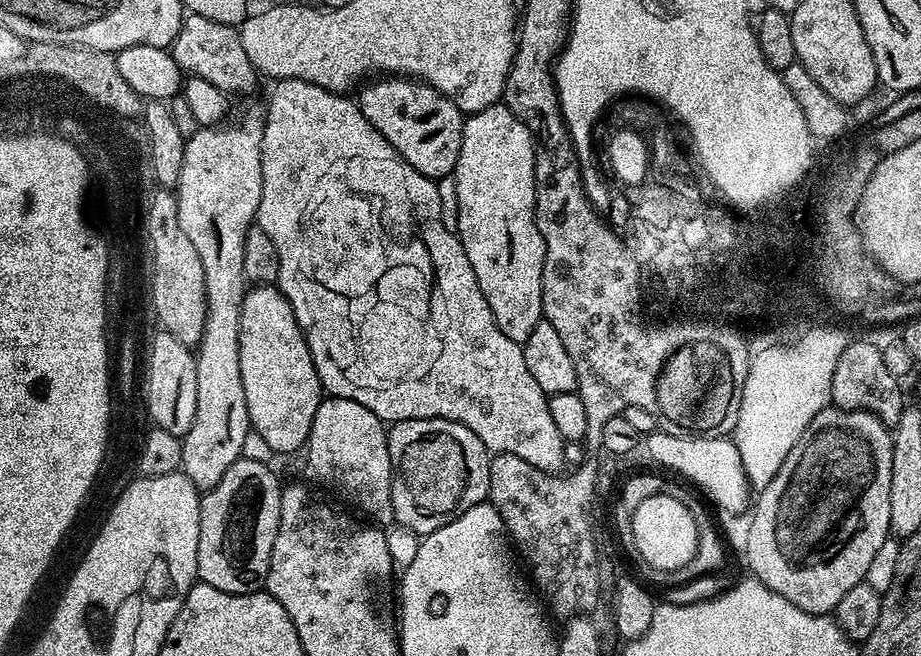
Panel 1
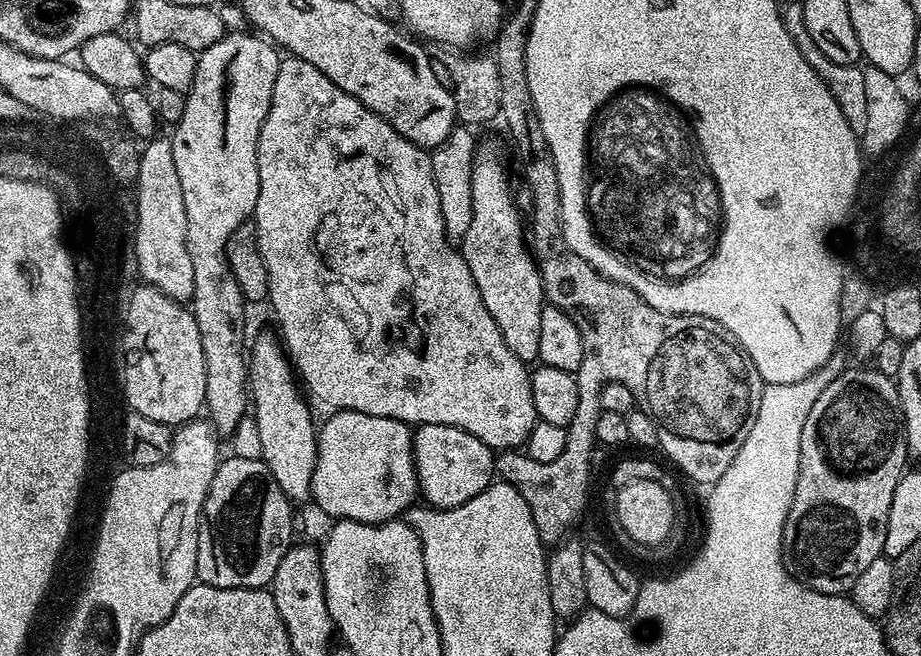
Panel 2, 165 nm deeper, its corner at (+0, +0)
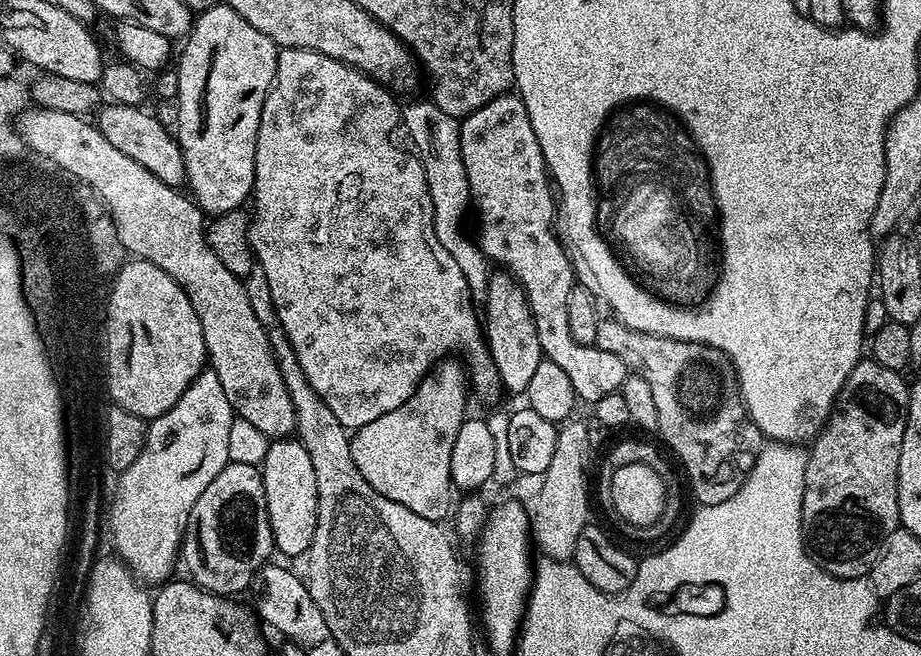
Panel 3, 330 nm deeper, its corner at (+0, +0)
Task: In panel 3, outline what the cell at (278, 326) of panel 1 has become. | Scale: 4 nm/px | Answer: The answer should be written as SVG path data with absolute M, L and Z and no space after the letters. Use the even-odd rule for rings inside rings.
M276 438L269 443L259 470L262 486L266 490L266 510L275 551L284 556L303 557L314 542L318 522L318 482L314 478L310 454L306 454L299 439Z

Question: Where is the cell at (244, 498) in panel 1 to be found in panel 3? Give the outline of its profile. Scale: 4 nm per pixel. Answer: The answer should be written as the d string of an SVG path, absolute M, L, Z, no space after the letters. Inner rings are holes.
M233 464L226 467L202 490L198 502L194 502L192 517L188 519L188 530L182 545L182 564L188 567L187 575L205 592L236 594L251 585L254 574L269 563L274 545L270 518L266 510L266 490L262 486L259 467L255 464Z

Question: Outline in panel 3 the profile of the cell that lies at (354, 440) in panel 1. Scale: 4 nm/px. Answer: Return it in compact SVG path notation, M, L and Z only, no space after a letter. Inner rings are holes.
M456 358L437 360L398 410L390 410L390 414L382 414L382 418L374 418L351 433L354 466L362 478L378 494L422 518L437 522L449 519L454 508L450 454L454 454L454 438L466 419L468 392L470 396L469 369Z

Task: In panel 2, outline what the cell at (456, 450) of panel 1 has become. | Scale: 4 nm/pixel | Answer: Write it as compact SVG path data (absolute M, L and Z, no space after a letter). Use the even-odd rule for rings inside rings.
M421 424L412 434L412 457L416 463L416 477L420 483L419 495L425 500L425 505L433 509L453 508L462 506L462 502L470 502L494 480L494 452L487 448L474 434L466 434L466 430L441 424Z

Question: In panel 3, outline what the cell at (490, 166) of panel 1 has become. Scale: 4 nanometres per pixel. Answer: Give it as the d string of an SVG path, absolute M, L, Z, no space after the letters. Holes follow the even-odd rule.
M493 271L488 277L488 293L482 301L482 310L488 314L482 330L486 347L500 375L503 391L527 393L530 381L538 371L538 362L544 359L544 351L538 342L538 326L524 287L507 271Z

